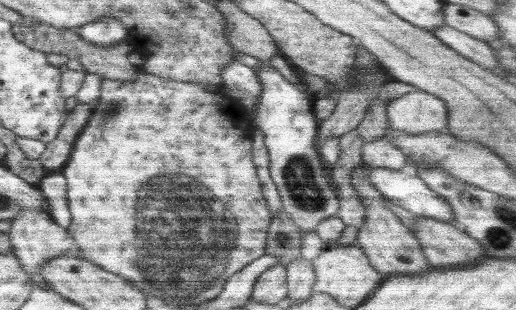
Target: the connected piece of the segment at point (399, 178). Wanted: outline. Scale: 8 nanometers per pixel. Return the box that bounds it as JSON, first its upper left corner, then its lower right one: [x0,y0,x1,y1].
[370,164,454,223]

